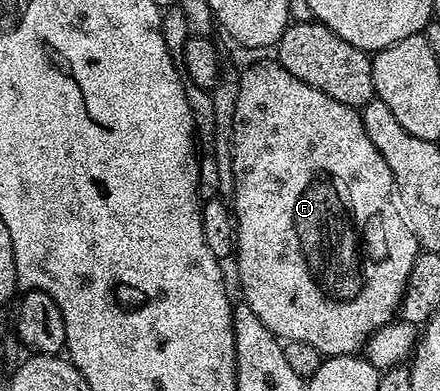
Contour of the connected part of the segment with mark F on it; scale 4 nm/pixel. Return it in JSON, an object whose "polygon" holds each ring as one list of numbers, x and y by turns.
{"polygon":[[275,60,257,62,254,66,247,67,241,74,241,87,237,90,237,103,233,106,233,198,231,197,231,209,237,223,235,263,237,262,237,278,241,281,241,294,245,297,242,298,244,305,249,306,251,312,255,312,255,316,259,316,259,320,263,320,263,324,267,324,270,332,277,335,278,338,285,342,311,344,311,348,318,350,322,356,357,354,364,347,365,343,369,341,369,335,374,334,380,326,385,326,387,323,394,321,395,315,400,311,401,301,405,295,407,282,411,276,411,268,417,259,419,247,417,238,407,228,405,221,401,219,401,212,395,201,391,168,387,168,387,160,383,160,383,156,379,156,379,148,375,148,375,144,371,144,371,136,367,136,367,128,363,128,363,120,360,113,354,107,347,104,339,104,339,100,331,100,331,96,319,92,313,86,303,84,295,76,291,76,291,72,287,72,287,68,283,68]]}

